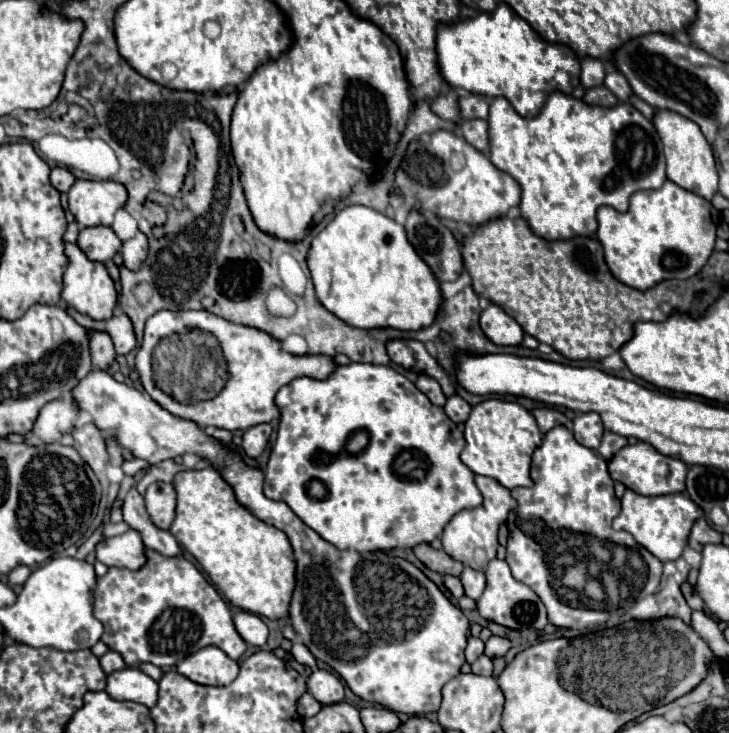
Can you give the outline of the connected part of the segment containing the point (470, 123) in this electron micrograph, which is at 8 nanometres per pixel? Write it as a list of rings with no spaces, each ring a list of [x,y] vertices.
[[[465,120],[463,122],[463,138],[475,146],[477,150],[485,152],[489,146],[489,136],[487,136],[487,120]]]

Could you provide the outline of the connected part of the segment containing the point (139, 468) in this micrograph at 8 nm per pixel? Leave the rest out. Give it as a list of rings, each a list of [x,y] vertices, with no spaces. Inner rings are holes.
[[[129,460],[123,462],[123,472],[129,476],[135,476],[139,472],[147,472],[151,468],[151,464],[147,464],[147,460]]]

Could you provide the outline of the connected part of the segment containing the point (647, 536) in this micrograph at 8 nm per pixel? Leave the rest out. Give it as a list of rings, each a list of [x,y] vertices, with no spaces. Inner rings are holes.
[[[625,490],[621,498],[621,512],[613,520],[613,530],[625,530],[645,546],[661,562],[677,560],[681,550],[687,546],[691,526],[697,518],[703,516],[703,510],[685,494],[667,494],[667,496],[641,496],[633,490]]]

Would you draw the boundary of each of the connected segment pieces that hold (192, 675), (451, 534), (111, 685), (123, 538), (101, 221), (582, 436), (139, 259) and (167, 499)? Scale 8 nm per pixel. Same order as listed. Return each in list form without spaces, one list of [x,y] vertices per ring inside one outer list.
[[[205,646],[199,652],[187,656],[177,666],[177,672],[197,684],[227,686],[237,678],[239,664],[231,660],[221,648]]]
[[[475,476],[475,484],[483,494],[483,504],[455,514],[449,520],[449,524],[445,526],[445,530],[441,532],[441,542],[443,542],[443,550],[449,556],[453,556],[455,560],[459,560],[475,570],[485,570],[487,562],[493,560],[495,552],[497,552],[497,530],[507,520],[509,510],[515,508],[517,502],[513,500],[513,496],[507,488],[503,488],[497,480],[491,480],[489,476]]]
[[[125,668],[111,672],[105,692],[115,700],[129,700],[153,708],[157,704],[157,682],[139,668]]]
[[[129,528],[125,534],[105,540],[103,544],[97,544],[97,560],[107,566],[127,568],[127,570],[139,570],[143,564],[147,564],[147,546],[143,544],[143,538],[137,530]]]
[[[75,180],[67,200],[81,228],[111,226],[113,214],[127,202],[127,190],[113,180]]]
[[[581,412],[573,420],[573,432],[575,432],[577,442],[581,442],[587,448],[597,450],[605,428],[603,428],[603,422],[597,412]]]
[[[137,232],[137,236],[133,236],[131,240],[123,242],[121,246],[121,256],[123,256],[123,262],[129,270],[139,270],[139,266],[145,262],[147,258],[147,252],[149,252],[149,242],[147,242],[147,236],[143,232]]]
[[[155,482],[145,492],[145,508],[151,522],[161,528],[169,530],[175,518],[175,490],[171,484]]]

